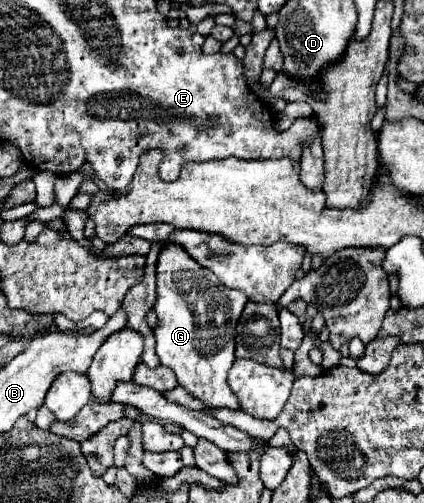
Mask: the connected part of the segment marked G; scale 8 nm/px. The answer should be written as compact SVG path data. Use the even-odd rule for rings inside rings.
M168 245L158 257L158 299L154 311L158 323L154 329L156 355L162 365L170 367L188 393L210 407L240 409L238 399L228 387L228 371L236 359L234 355L234 325L248 301L246 293L224 287L214 273L202 269L188 253L182 253L178 245Z

